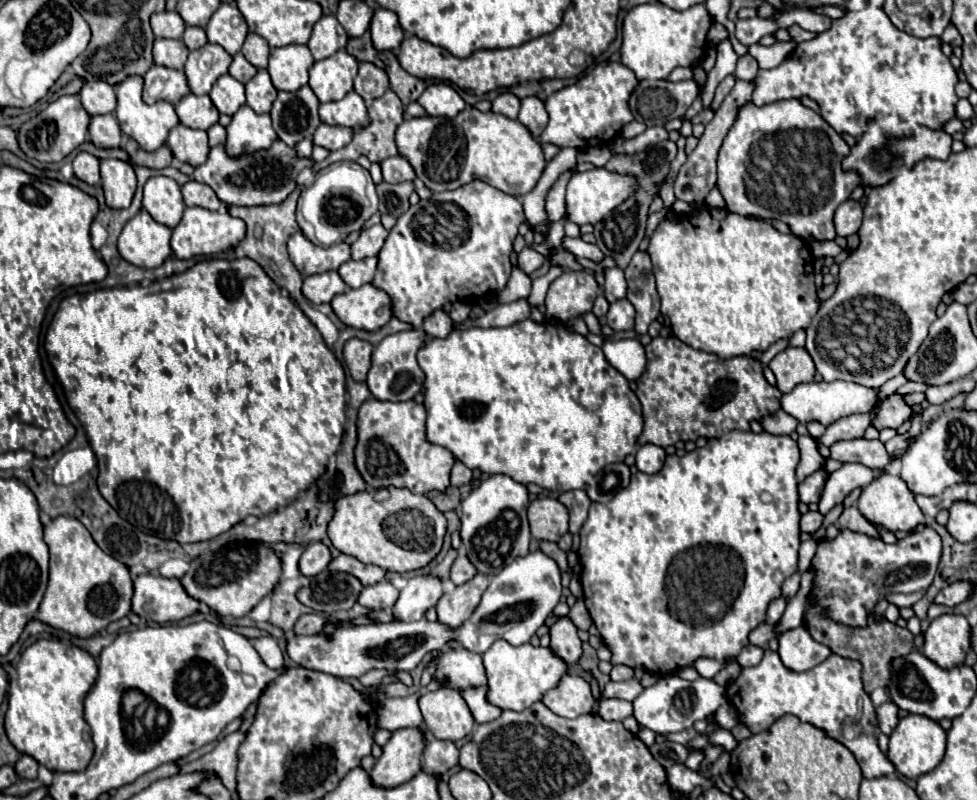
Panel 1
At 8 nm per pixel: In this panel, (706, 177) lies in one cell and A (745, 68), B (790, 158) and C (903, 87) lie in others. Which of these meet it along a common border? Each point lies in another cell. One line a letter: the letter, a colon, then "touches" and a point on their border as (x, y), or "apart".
A: touches (745, 79)
B: touches (723, 140)
C: touches (753, 90)

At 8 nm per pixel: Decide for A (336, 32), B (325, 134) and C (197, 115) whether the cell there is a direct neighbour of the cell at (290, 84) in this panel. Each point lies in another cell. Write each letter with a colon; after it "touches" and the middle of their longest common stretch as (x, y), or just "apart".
A: touches (310, 52)
B: apart
C: apart

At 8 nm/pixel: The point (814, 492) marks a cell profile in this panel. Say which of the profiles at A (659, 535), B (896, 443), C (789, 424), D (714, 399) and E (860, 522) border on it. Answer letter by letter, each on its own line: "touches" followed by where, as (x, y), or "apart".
A: touches (797, 491)
B: apart
C: apart
D: apart
E: apart

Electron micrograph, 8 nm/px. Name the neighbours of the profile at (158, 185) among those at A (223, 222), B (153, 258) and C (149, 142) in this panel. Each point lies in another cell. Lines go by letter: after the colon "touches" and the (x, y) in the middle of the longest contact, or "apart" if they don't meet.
A: touches (180, 219)
B: touches (155, 219)
C: apart

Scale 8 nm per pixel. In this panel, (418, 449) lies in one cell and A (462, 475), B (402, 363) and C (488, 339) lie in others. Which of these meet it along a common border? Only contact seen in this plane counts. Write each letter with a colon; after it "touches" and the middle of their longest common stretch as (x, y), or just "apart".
A: touches (450, 473)
B: touches (391, 401)
C: touches (430, 441)

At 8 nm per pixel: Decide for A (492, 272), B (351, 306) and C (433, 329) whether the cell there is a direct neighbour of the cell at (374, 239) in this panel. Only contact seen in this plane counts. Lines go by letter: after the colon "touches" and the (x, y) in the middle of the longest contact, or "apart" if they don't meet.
A: touches (383, 243)
B: apart
C: apart

